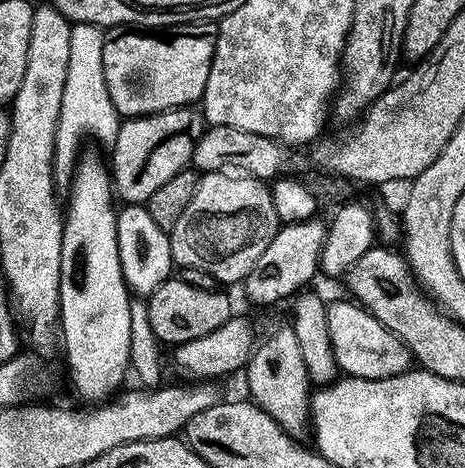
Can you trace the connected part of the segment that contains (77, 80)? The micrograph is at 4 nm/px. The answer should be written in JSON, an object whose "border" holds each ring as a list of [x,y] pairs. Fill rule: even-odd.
{"border":[[[72,23],[69,34],[69,70],[61,99],[60,118],[55,136],[54,175],[64,178],[72,175],[80,155],[79,143],[88,132],[99,140],[114,141],[121,117],[109,98],[102,73],[102,48],[104,29],[91,24]],[[79,152],[79,153],[78,153]],[[76,155],[76,156],[75,156]]]}

